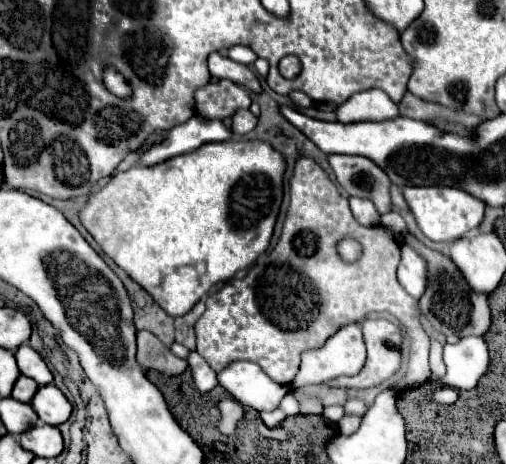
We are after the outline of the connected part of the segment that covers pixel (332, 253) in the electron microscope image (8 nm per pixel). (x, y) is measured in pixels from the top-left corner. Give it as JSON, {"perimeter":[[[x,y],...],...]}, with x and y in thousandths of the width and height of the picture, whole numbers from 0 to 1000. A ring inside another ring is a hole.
{"perimeter":[[[595,338],[595,343],[587,343],[587,351],[583,351],[583,373],[579,373],[579,381],[575,381],[575,442],[571,442],[571,455],[567,455],[567,472],[563,472],[563,485],[559,485],[559,502],[555,502],[551,524],[547,524],[543,537],[524,554],[524,563],[512,563],[508,571],[500,571],[476,606],[457,601],[457,606],[449,606],[437,623],[429,623],[425,631],[409,636],[409,644],[405,644],[409,666],[405,666],[405,675],[401,675],[401,679],[389,688],[389,696],[385,696],[389,761],[417,787],[421,800],[437,800],[445,787],[453,787],[453,778],[488,774],[488,778],[500,778],[500,782],[516,787],[516,795],[520,795],[540,821],[547,821],[547,825],[555,825],[555,830],[571,830],[571,825],[583,817],[587,800],[591,800],[595,761],[599,761],[603,752],[623,752],[623,748],[630,748],[630,744],[638,744],[638,739],[642,739],[658,718],[666,718],[678,700],[709,696],[713,688],[725,683],[725,675],[737,675],[737,670],[745,670],[745,675],[769,670],[769,675],[777,675],[785,688],[792,688],[796,700],[804,700],[804,705],[824,705],[828,683],[832,683],[828,649],[816,644],[816,640],[789,614],[785,593],[781,593],[789,563],[792,563],[792,532],[789,532],[789,519],[785,519],[777,506],[769,506],[765,494],[733,494],[733,489],[709,485],[706,472],[698,468],[694,450],[690,450],[690,433],[670,416],[670,407],[666,407],[662,394],[646,381],[646,373],[642,373],[623,347],[615,347],[615,343],[607,343],[607,338]],[[678,511],[698,511],[698,515],[706,515],[706,519],[717,528],[713,563],[682,567],[682,563],[666,550],[662,528],[666,528],[666,519],[674,519]]]}

